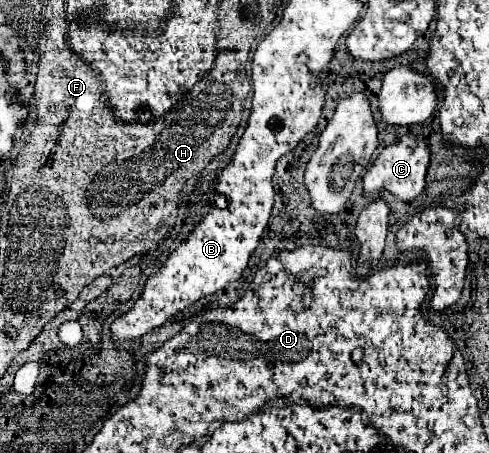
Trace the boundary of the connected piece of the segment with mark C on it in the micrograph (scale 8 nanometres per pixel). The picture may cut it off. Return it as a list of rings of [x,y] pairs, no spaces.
[[[413,135],[401,137],[397,143],[385,147],[375,163],[369,167],[367,175],[363,177],[363,193],[365,195],[377,195],[381,191],[389,191],[393,197],[401,201],[413,201],[425,187],[425,173],[429,165],[429,149],[423,139],[417,139]]]

